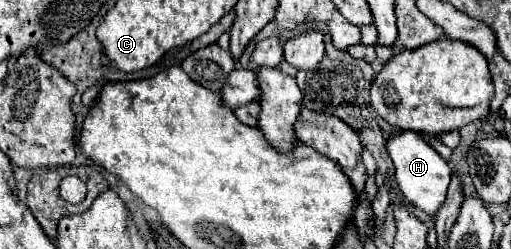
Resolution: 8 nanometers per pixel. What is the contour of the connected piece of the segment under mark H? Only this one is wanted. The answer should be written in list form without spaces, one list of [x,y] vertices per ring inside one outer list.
[[[416,132],[392,134],[386,142],[386,150],[396,166],[396,182],[400,186],[402,194],[406,196],[406,200],[410,204],[414,204],[416,208],[434,216],[446,198],[446,190],[448,190],[448,184],[452,178],[452,172],[450,172],[450,166],[446,164],[446,160],[440,158],[440,154],[434,148],[430,148],[424,142],[424,138]]]

